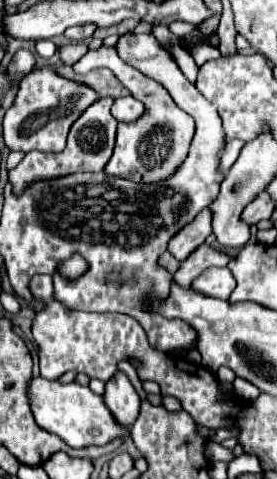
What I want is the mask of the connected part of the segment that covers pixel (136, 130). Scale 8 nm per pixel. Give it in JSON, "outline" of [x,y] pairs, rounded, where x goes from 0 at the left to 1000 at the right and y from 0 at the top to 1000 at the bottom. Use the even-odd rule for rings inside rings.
{"outline":[[[365,96],[350,104],[321,104],[278,134],[264,134],[264,146],[278,154],[314,154],[336,142],[394,142],[430,163],[430,171],[473,192],[473,200],[516,213],[523,221],[523,238],[502,251],[430,255],[422,301],[394,342],[379,347],[379,359],[408,367],[451,367],[487,380],[567,380],[610,372],[682,317],[682,301],[704,280],[697,246],[625,213],[588,175],[560,171],[552,163],[444,129],[415,109],[415,96]]]}

